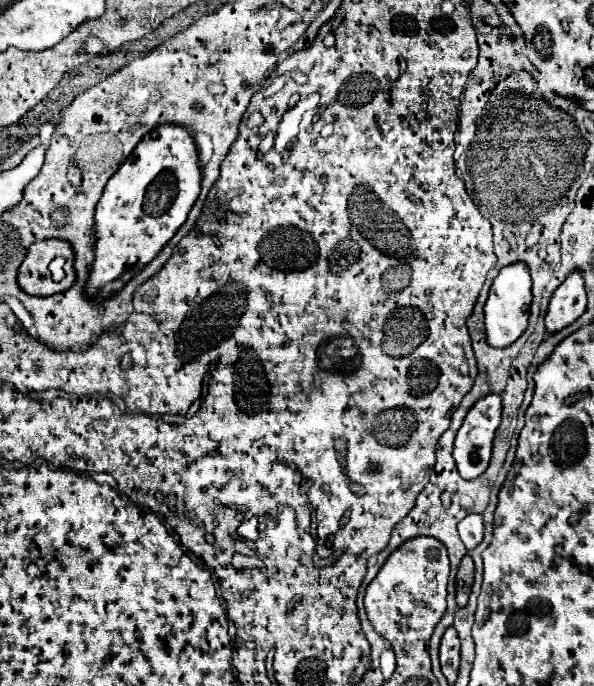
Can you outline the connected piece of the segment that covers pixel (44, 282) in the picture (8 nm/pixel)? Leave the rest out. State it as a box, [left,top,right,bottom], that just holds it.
[17,239,75,297]

